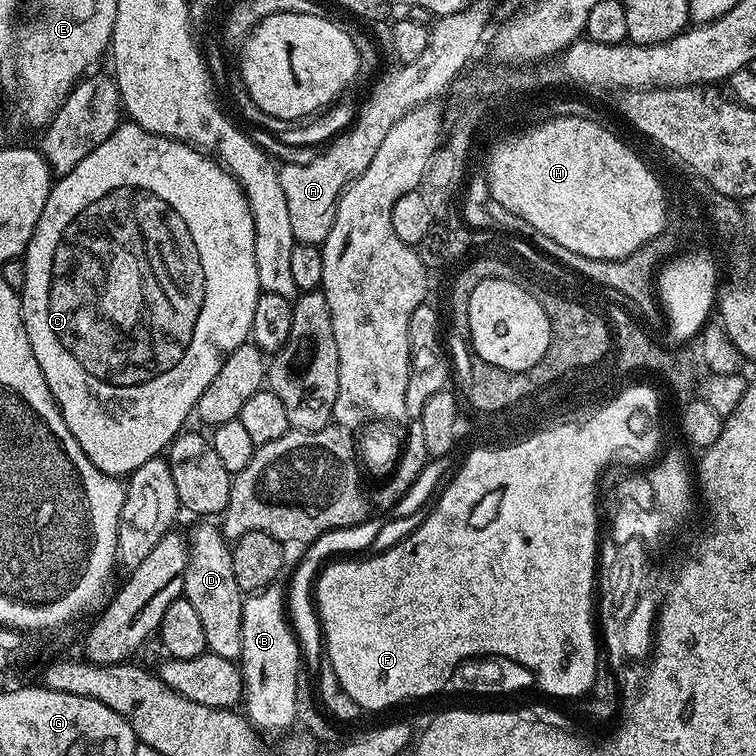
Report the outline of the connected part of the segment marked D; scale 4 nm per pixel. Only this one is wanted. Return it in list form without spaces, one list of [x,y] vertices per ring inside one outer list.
[[[200,522],[196,529],[187,533],[188,565],[184,571],[183,599],[194,606],[198,619],[202,621],[202,630],[206,634],[206,649],[221,658],[239,661],[242,654],[242,610],[246,599],[245,593],[240,591],[238,581],[234,579],[234,562],[229,541],[224,539],[223,532],[212,522]]]

